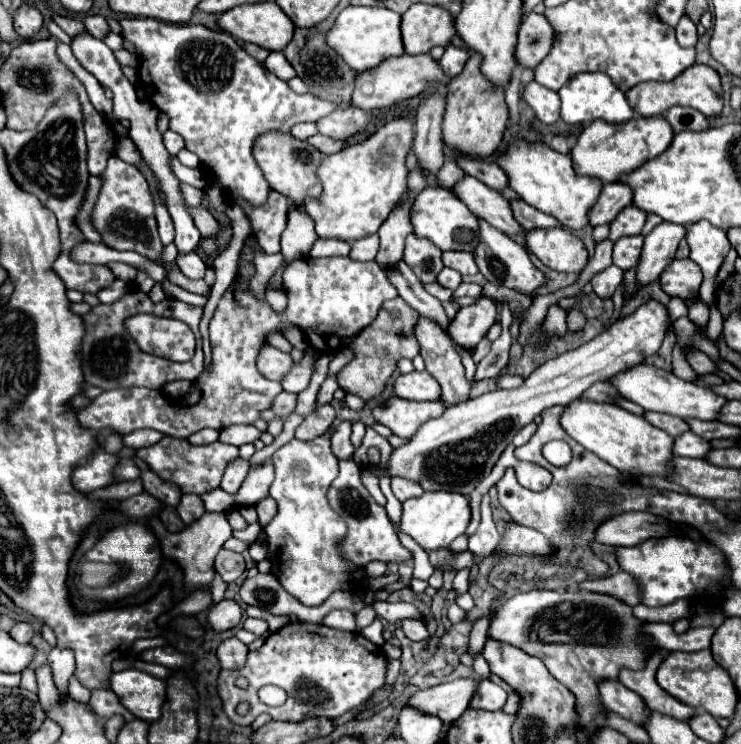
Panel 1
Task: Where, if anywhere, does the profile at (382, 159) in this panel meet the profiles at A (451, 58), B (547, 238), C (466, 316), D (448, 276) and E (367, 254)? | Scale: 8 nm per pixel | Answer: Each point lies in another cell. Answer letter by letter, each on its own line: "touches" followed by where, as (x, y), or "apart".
A: apart
B: apart
C: apart
D: apart
E: touches (363, 237)

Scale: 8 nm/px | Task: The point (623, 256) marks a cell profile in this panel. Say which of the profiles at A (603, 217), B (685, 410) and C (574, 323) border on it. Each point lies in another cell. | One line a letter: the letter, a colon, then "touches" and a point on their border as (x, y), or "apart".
A: apart
B: apart
C: apart

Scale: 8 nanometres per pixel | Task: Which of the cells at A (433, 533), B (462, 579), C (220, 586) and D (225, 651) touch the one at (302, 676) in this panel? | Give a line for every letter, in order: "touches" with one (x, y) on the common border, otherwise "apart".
A: apart
B: apart
C: apart
D: touches (237, 667)

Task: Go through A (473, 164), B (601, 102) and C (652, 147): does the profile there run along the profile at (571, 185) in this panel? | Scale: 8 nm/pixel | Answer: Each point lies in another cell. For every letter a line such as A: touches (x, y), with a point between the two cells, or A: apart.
A: touches (503, 171)
B: apart
C: touches (582, 174)

